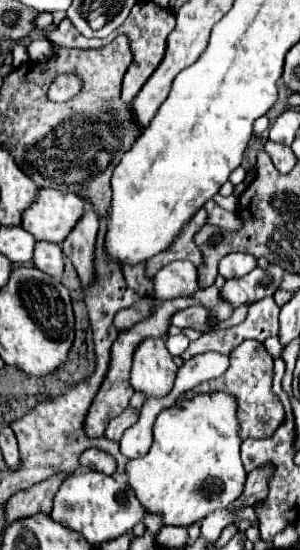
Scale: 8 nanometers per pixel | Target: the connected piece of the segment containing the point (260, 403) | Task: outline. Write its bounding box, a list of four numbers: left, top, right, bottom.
[227,340,283,438]

